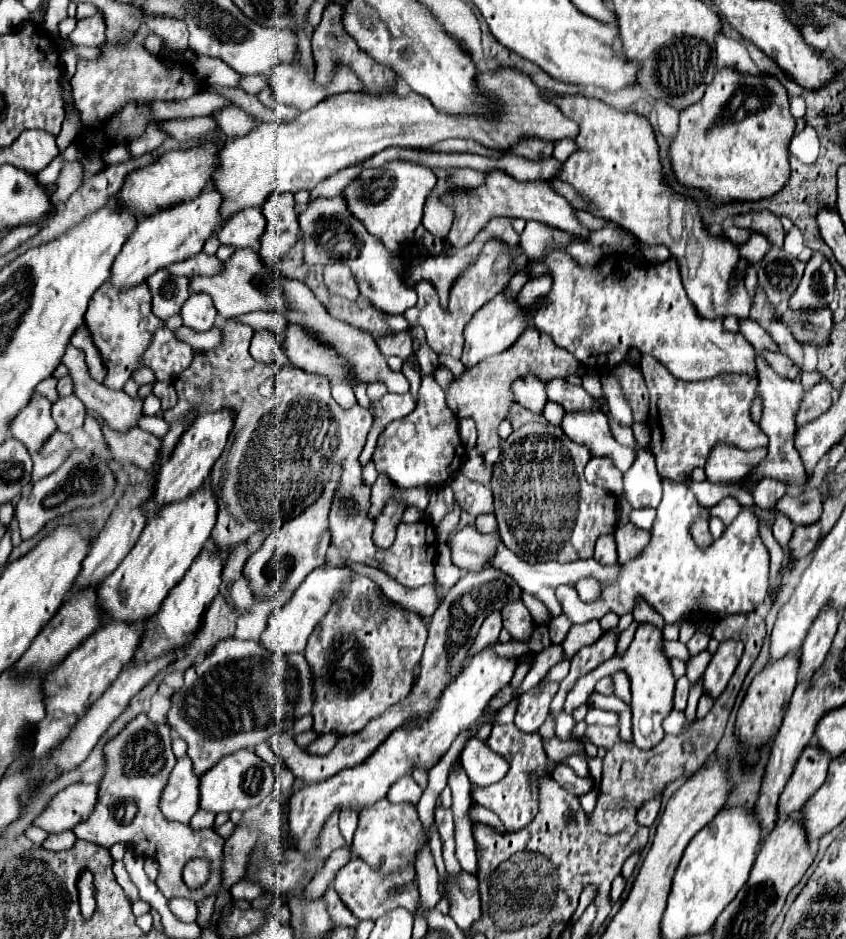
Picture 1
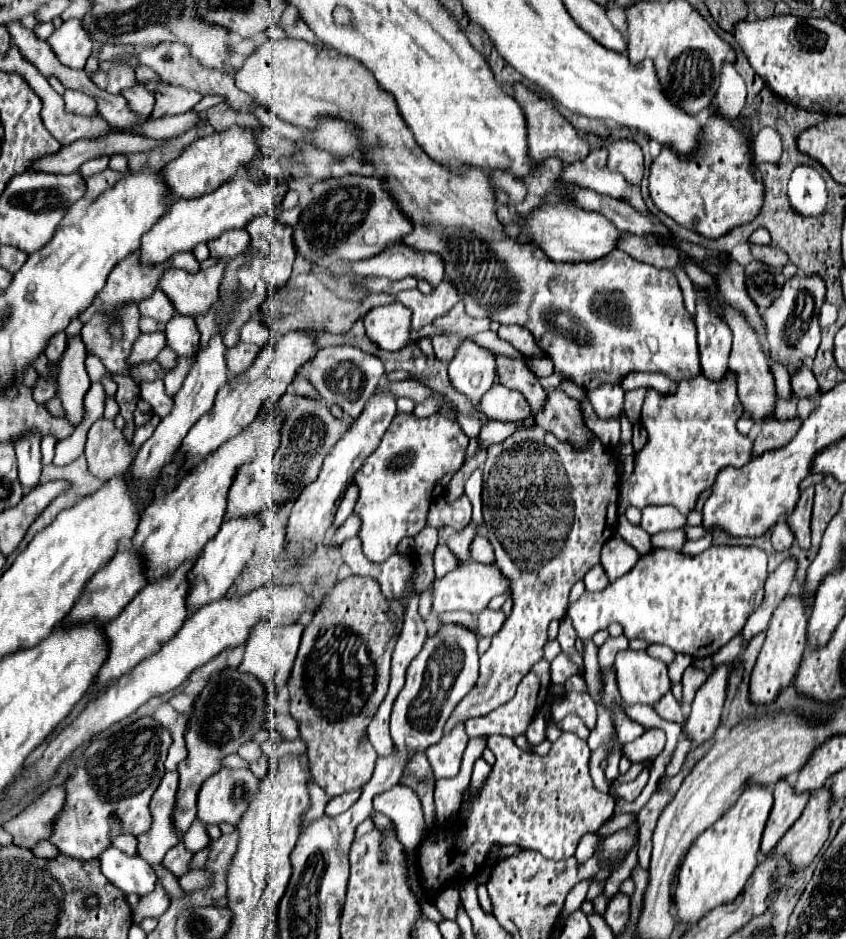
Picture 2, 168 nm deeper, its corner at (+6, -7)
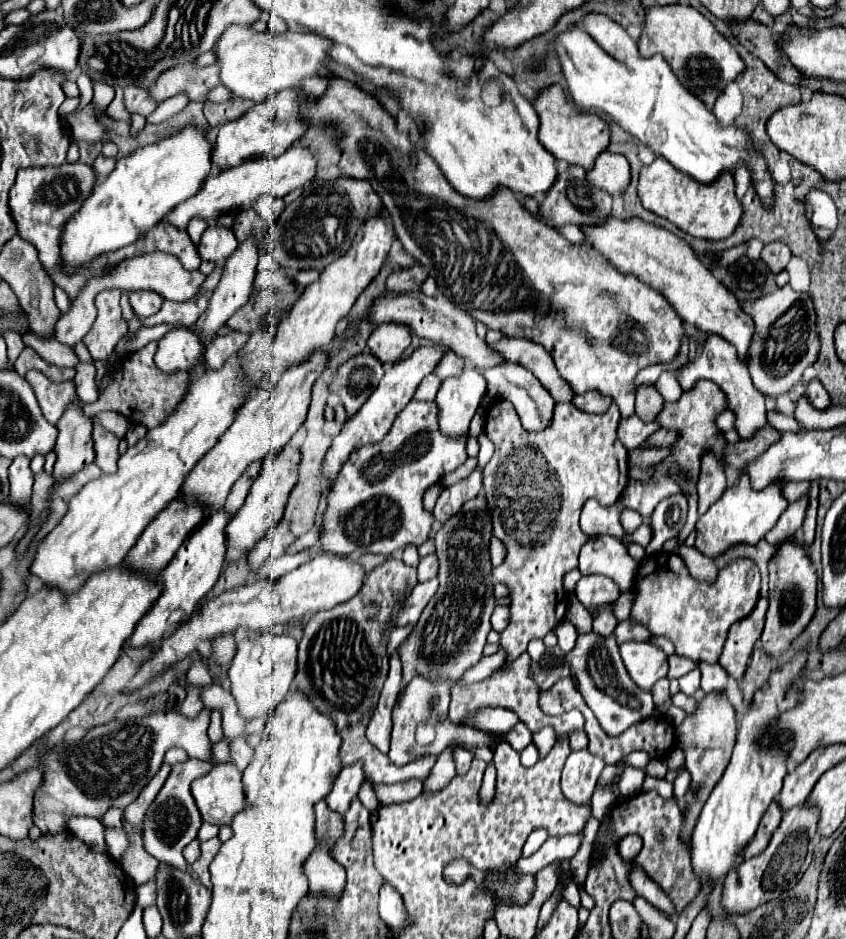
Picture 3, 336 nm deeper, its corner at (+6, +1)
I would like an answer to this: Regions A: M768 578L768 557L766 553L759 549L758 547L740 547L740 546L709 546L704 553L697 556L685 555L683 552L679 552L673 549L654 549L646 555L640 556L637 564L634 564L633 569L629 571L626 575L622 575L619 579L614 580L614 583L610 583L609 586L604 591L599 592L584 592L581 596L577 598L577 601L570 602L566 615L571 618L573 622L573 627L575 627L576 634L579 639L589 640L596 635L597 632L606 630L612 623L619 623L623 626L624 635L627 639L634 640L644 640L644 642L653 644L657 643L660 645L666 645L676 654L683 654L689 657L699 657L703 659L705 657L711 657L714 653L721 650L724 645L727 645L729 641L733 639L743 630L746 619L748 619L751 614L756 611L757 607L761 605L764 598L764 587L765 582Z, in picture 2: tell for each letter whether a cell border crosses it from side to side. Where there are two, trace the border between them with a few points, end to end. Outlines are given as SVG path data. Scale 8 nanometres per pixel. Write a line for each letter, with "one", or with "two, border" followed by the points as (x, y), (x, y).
A: one

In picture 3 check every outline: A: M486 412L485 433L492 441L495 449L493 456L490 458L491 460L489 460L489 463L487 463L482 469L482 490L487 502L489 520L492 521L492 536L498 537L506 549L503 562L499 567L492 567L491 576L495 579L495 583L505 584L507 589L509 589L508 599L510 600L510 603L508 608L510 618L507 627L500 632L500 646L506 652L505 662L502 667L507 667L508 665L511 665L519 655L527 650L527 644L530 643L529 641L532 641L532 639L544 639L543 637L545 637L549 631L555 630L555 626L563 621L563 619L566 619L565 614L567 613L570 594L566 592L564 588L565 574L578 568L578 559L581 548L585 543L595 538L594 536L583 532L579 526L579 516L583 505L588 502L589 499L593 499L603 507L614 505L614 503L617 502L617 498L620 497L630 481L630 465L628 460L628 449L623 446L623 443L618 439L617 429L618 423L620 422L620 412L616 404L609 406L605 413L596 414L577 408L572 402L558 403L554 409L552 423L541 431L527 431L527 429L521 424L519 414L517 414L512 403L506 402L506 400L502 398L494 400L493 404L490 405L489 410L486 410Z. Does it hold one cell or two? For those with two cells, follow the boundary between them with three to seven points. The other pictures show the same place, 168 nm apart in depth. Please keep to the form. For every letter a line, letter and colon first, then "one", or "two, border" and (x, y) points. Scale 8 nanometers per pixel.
A: one

